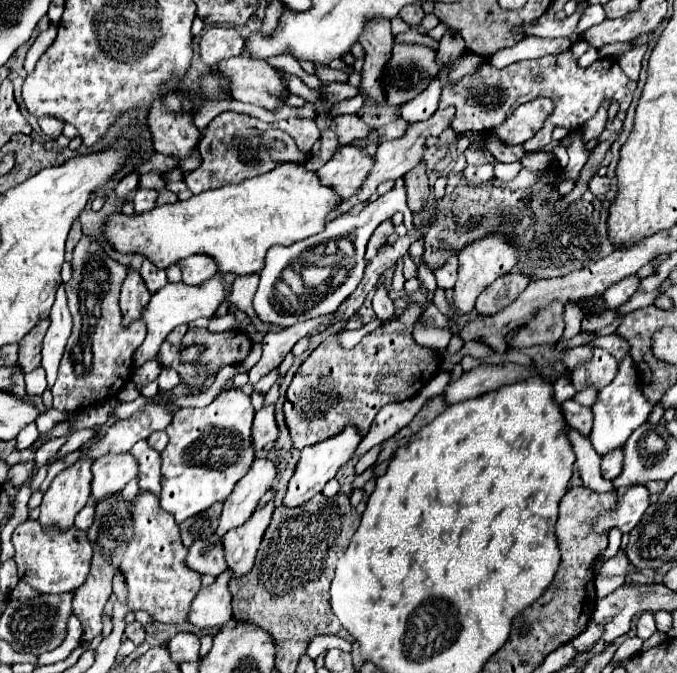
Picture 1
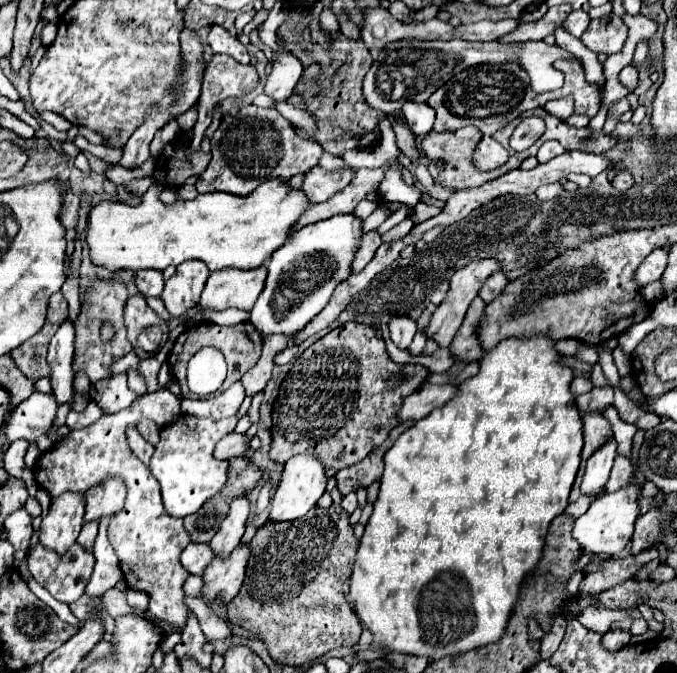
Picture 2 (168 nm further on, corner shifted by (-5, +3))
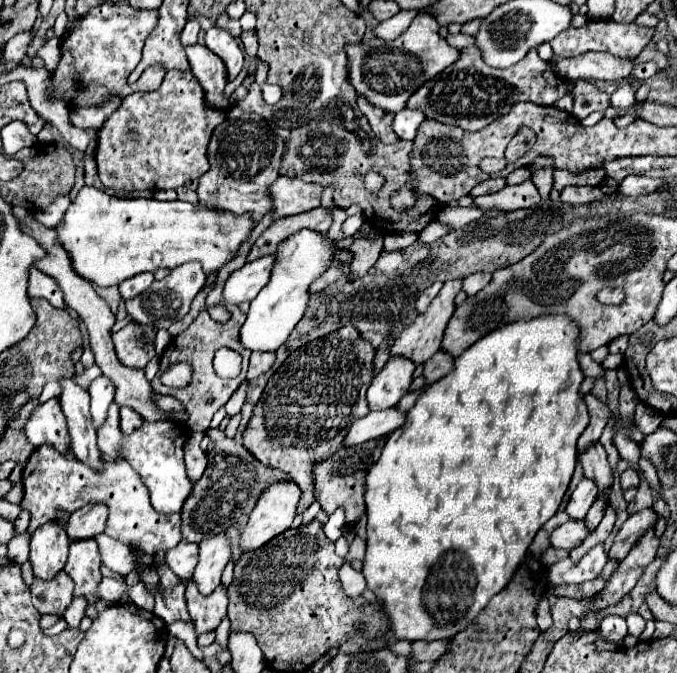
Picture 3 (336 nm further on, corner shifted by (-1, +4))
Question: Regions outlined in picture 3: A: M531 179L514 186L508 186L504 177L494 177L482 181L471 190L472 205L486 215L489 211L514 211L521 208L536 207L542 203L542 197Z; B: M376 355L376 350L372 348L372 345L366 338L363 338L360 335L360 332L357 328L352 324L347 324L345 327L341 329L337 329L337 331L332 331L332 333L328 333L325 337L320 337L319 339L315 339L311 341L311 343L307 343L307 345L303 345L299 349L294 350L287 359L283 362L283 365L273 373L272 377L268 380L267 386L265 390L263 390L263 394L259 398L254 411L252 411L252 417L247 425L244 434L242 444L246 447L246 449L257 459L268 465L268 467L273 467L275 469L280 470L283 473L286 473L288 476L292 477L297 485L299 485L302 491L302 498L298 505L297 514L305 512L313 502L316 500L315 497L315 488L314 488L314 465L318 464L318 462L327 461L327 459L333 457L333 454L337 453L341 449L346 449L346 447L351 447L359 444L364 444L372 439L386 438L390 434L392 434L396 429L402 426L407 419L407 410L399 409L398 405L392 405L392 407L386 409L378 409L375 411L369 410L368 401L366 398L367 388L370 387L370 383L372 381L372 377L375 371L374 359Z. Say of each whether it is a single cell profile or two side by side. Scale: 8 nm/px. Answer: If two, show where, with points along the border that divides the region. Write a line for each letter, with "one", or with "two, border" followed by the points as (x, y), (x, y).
A: two, border (507, 186), (494, 193), (477, 196), (474, 200)
B: two, border (369, 411), (346, 430), (345, 436), (342, 439), (346, 446)

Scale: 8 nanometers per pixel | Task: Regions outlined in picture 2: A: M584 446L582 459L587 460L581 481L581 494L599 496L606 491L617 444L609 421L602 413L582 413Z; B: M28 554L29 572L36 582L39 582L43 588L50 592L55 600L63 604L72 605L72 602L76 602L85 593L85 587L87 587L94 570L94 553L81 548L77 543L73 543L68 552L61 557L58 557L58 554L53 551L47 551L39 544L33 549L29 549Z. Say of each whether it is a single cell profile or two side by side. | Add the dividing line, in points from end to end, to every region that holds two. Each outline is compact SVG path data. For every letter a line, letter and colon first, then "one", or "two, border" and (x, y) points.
A: two, border (611, 435), (603, 445), (586, 459)
B: one

